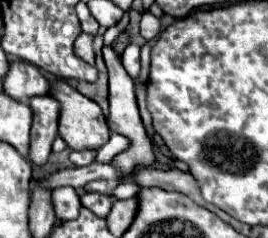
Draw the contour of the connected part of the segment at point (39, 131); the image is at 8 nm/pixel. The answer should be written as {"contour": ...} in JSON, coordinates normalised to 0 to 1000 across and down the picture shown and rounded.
{"contour":[[[175,399],[175,408],[123,408],[123,424],[108,424],[108,450],[123,466],[108,676],[123,676],[131,693],[168,693],[190,643],[190,609],[213,576],[228,441],[205,408]]]}

